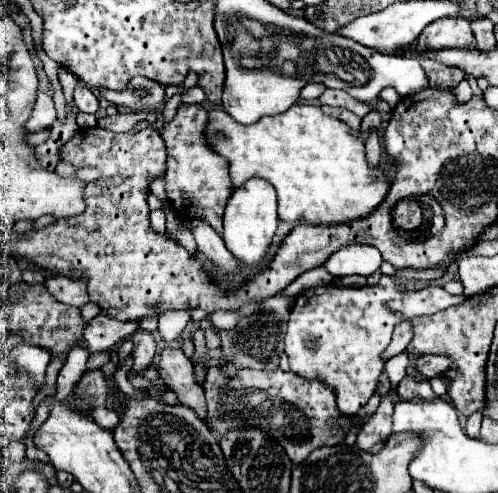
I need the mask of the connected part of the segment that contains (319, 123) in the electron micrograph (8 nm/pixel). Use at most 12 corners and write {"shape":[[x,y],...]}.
{"shape":[[320,107],[240,125],[208,113],[234,187],[268,179],[278,217],[368,217],[390,179],[360,135]]}

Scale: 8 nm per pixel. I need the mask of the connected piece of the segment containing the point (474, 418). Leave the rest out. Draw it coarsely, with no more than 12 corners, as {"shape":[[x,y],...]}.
{"shape":[[480,415],[466,421],[468,437],[480,439]]}

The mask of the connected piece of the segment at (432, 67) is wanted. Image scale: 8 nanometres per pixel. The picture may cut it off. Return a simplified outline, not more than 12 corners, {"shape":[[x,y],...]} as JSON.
{"shape":[[418,57],[430,87],[454,89],[464,79],[456,67]]}

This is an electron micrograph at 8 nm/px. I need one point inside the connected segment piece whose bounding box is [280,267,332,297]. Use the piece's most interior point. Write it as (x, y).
(315, 277)

